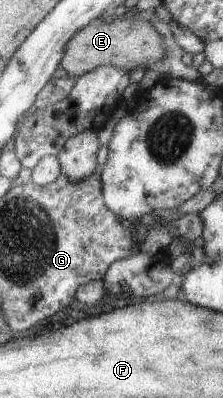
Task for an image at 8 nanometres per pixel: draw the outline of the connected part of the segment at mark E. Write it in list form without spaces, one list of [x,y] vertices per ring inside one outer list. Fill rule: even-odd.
[[[101,16],[84,24],[64,46],[64,54],[58,66],[62,68],[68,77],[79,77],[96,66],[114,66],[124,72],[130,72],[134,68],[158,69],[159,61],[166,58],[164,52],[164,38],[147,20],[136,17],[118,20]]]

